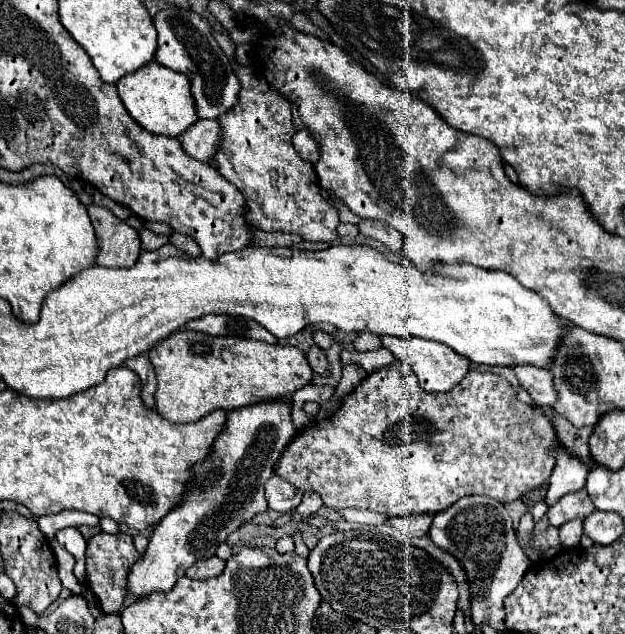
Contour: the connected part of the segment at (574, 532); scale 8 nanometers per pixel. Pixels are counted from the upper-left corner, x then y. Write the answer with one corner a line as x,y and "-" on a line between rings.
571,520
571,522
565,522
559,528
559,542
561,542
563,548
575,548
575,546
579,546
579,540
583,536
581,524
583,524
583,520

